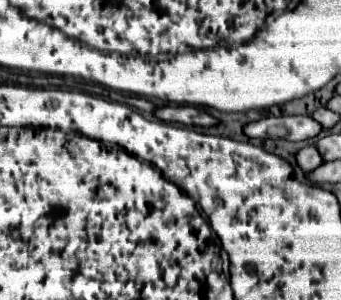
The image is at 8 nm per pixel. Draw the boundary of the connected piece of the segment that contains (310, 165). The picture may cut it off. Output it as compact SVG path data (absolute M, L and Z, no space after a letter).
M304 147L304 149L300 149L298 155L296 155L296 159L298 159L298 165L302 167L304 173L310 173L310 171L318 169L318 165L324 163L324 159L322 159L322 155L320 155L320 151L316 147Z

